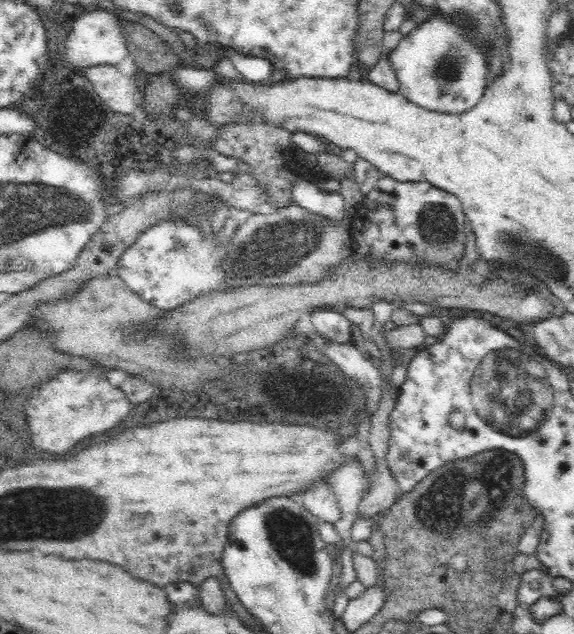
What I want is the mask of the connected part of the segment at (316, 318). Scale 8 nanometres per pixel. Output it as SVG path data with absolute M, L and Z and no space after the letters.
M315 308L310 312L311 322L315 329L336 342L350 342L350 320L346 318L338 308Z

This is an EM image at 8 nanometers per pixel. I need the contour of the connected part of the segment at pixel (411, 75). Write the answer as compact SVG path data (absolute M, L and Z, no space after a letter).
M439 10L418 23L414 30L403 36L384 57L399 82L398 92L404 98L428 110L456 114L470 110L483 95L490 72L490 60L485 51L481 35L475 30L475 23L472 23L470 18L465 18L460 13L448 14Z

